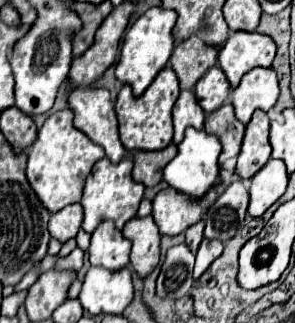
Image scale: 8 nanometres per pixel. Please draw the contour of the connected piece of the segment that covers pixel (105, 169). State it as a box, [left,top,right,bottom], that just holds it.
[81,157,145,233]

